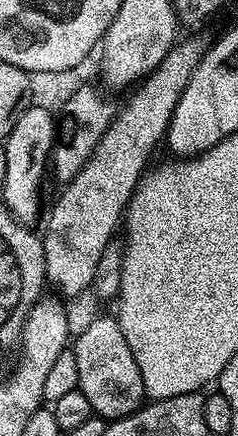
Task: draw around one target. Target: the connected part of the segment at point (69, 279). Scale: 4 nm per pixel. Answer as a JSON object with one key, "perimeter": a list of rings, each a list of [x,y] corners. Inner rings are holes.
{"perimeter":[[[185,37],[170,48],[150,76],[137,86],[138,91],[126,107],[115,114],[94,154],[71,181],[65,182],[66,190],[59,195],[58,205],[50,209],[46,233],[41,234],[46,280],[51,286],[54,284],[53,292],[63,298],[78,297],[91,288],[93,277],[103,264],[102,256],[114,232],[117,229],[119,232],[126,207],[151,164],[150,156],[158,144],[163,144],[176,103],[180,103],[192,71],[196,71],[206,53],[208,41],[202,37]]]}

